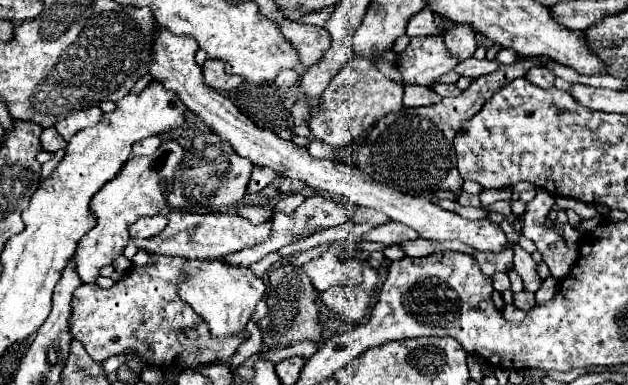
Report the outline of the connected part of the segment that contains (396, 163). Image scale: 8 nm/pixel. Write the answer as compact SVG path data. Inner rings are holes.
M518 57L512 65L500 65L494 73L474 79L460 97L442 99L438 105L430 107L402 107L398 113L382 117L372 129L368 141L360 147L358 153L352 155L352 161L358 169L372 175L376 181L392 189L400 189L408 195L432 195L438 189L460 193L464 179L456 169L456 153L452 145L460 125L468 117L476 115L484 107L484 101L488 101L488 97L492 97L496 89L508 85L508 81L524 77L530 67L546 65L550 61L550 57Z

